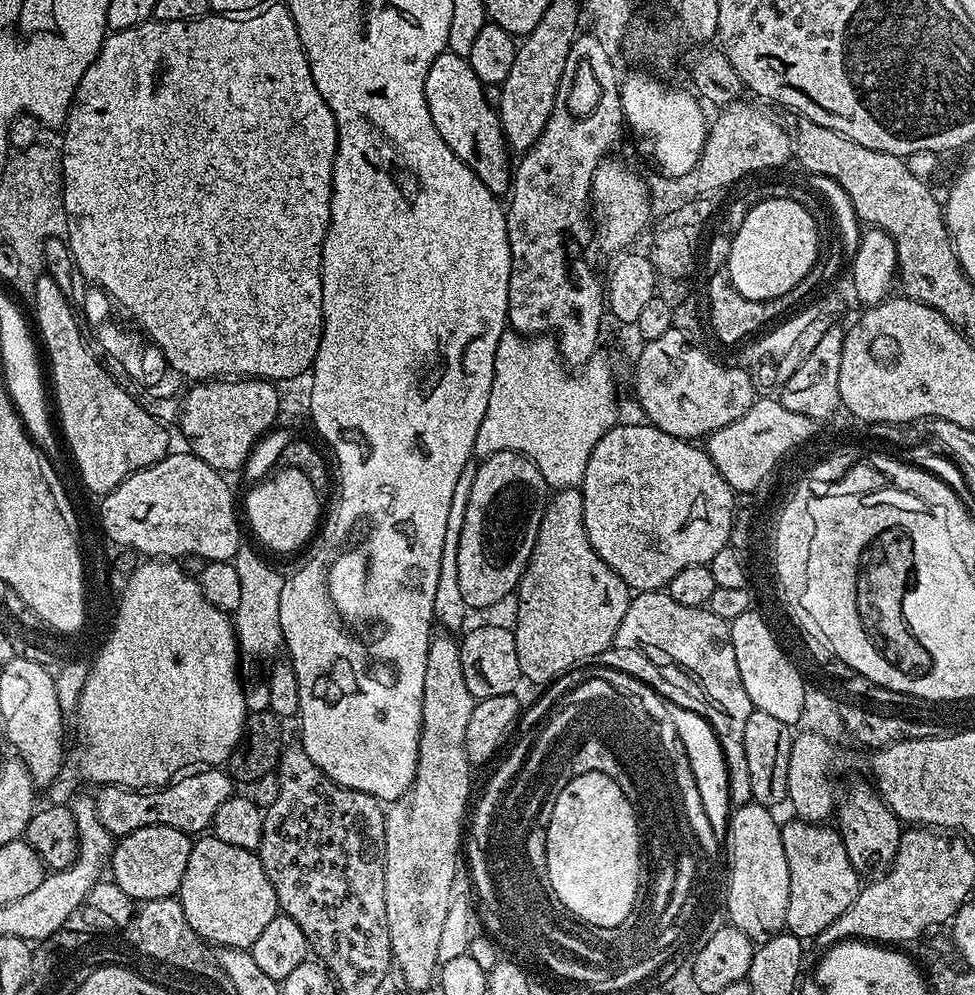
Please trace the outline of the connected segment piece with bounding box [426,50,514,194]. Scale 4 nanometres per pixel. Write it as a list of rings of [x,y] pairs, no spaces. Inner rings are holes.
[[[446,50],[434,58],[434,66],[430,66],[426,74],[426,102],[430,118],[434,126],[438,126],[438,134],[442,134],[442,142],[446,142],[446,146],[450,146],[450,150],[474,170],[491,192],[507,193],[514,175],[513,165],[508,165],[508,139],[500,125],[499,111],[486,102],[484,85],[474,74],[468,57]]]

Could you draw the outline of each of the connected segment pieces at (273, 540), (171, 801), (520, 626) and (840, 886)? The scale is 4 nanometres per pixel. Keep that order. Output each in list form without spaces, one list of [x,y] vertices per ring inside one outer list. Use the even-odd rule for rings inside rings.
[[[277,467],[267,478],[253,483],[248,489],[248,497],[242,500],[242,512],[248,515],[252,532],[268,548],[276,552],[292,552],[300,548],[308,539],[313,539],[320,520],[321,493],[302,474],[302,470]]]
[[[208,766],[203,770],[189,771],[151,790],[120,788],[116,784],[106,784],[96,790],[94,803],[98,822],[113,838],[134,834],[134,830],[142,830],[146,826],[174,826],[174,830],[200,834],[211,825],[218,806],[222,806],[222,802],[234,795],[234,781],[227,771]]]
[[[562,488],[553,491],[544,508],[538,538],[530,554],[530,562],[514,593],[516,600],[516,649],[520,675],[532,684],[547,686],[583,665],[591,656],[600,656],[613,647],[618,626],[628,609],[630,589],[626,582],[590,546],[584,525],[584,494],[580,488]]]
[[[792,818],[792,821],[781,827],[782,850],[786,850],[786,862],[790,866],[790,906],[786,906],[786,928],[801,942],[818,938],[834,918],[842,918],[850,910],[850,902],[858,898],[862,887],[862,877],[850,866],[850,857],[846,855],[846,846],[835,827],[827,828],[824,822],[813,822]]]

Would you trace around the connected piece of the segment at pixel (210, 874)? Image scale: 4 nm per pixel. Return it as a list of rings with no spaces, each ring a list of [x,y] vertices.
[[[211,834],[201,835],[193,843],[190,862],[186,862],[186,874],[182,874],[178,899],[185,912],[186,922],[200,939],[221,948],[251,949],[252,944],[258,942],[258,934],[262,934],[262,930],[266,930],[266,926],[270,926],[270,922],[278,914],[276,891],[274,886],[270,886],[270,878],[266,878],[266,870],[259,855],[238,846],[230,846],[230,842],[222,842]]]

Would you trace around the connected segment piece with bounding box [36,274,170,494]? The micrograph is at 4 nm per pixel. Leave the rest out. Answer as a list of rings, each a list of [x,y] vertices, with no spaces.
[[[41,274],[37,278],[36,324],[40,327],[43,351],[44,348],[48,351],[47,367],[48,364],[52,367],[50,388],[56,391],[54,408],[60,411],[58,424],[64,427],[81,482],[92,492],[107,494],[135,469],[148,468],[168,455],[168,432],[147,407],[144,409],[139,404],[137,397],[131,396],[127,388],[108,373],[97,353],[85,343],[82,324],[80,328],[68,299],[51,276]]]

